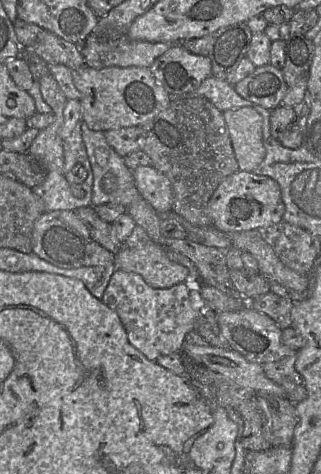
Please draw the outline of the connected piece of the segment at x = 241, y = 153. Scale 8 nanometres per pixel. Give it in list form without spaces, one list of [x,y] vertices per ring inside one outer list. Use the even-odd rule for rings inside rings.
[[[239,107],[224,111],[223,117],[239,170],[252,172],[266,155],[261,115],[252,107]]]

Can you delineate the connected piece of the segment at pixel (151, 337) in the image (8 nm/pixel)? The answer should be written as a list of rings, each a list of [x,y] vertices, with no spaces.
[[[115,269],[101,301],[118,314],[128,341],[147,359],[155,361],[160,356],[181,352],[185,336],[201,318],[202,313],[191,304],[191,285],[183,282],[170,288],[152,288],[139,274]]]

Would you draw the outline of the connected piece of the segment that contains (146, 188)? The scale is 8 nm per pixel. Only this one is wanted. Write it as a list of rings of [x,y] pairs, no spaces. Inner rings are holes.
[[[138,166],[132,173],[138,192],[158,214],[172,211],[173,189],[165,175],[153,166]]]

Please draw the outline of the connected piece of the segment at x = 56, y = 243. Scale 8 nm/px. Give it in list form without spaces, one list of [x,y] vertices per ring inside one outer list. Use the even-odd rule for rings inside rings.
[[[55,210],[43,213],[34,223],[32,252],[60,268],[104,266],[114,264],[115,254],[94,241],[88,228],[73,210]]]

